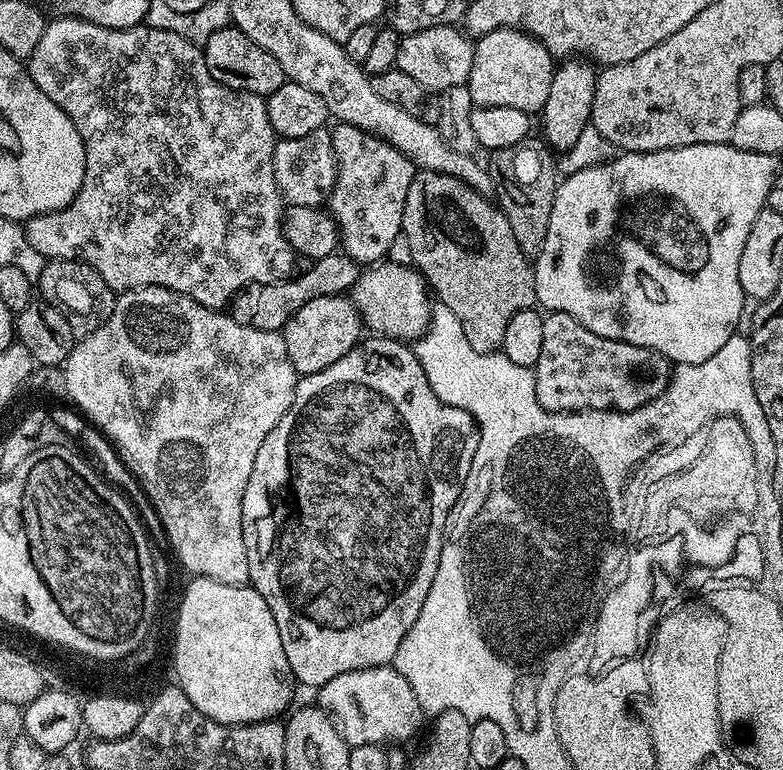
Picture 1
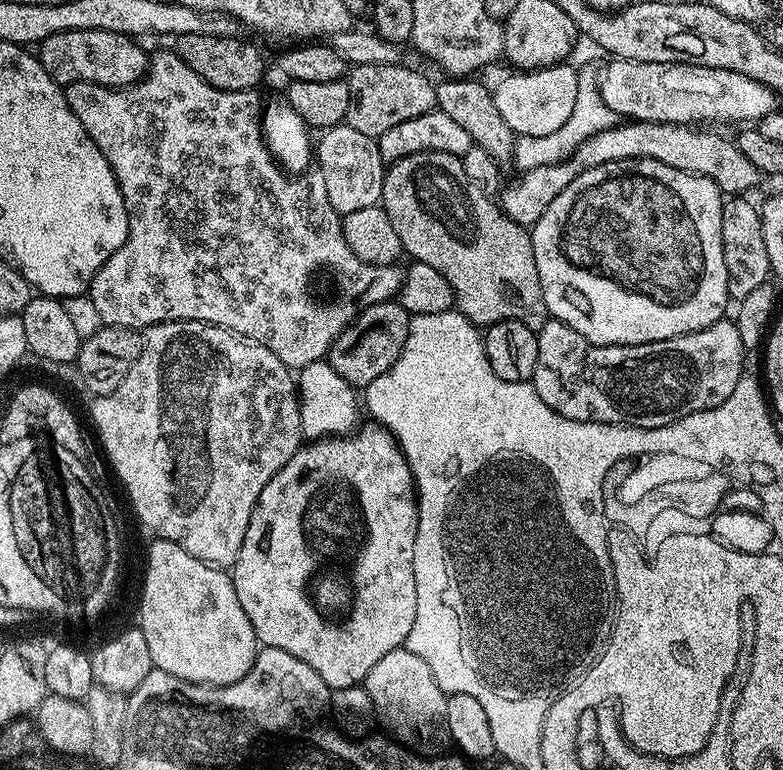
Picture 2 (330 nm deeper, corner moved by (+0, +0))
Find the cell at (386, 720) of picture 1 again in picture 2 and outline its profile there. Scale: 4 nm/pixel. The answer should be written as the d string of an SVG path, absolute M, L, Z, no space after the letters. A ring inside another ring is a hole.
M407 646L395 648L390 654L386 654L386 658L382 658L382 662L378 662L378 666L374 666L374 670L370 670L368 677L362 681L362 686L374 702L379 723L381 725L384 723L389 728L387 731L399 743L405 746L419 746L421 749L428 747L432 747L432 750L439 749L436 747L439 746L440 739L445 739L446 736L448 696L438 686L430 666L426 666L426 662L418 658L418 654L411 652Z

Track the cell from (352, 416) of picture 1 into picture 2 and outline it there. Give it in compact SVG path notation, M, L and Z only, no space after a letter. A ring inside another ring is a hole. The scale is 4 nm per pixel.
M383 426L374 427L376 428L361 427L355 434L316 438L301 446L288 459L286 466L282 466L282 470L278 470L278 474L274 474L274 478L266 482L252 511L240 557L230 568L232 585L238 594L238 602L242 602L242 610L246 610L246 618L250 618L254 626L257 641L263 647L281 648L286 650L286 654L294 654L294 658L306 662L306 666L310 666L310 670L314 670L314 674L318 674L318 678L322 678L322 682L326 682L332 690L357 687L368 677L370 670L374 670L374 666L378 666L378 662L386 658L386 654L390 654L407 641L410 626L414 626L416 613L414 542L420 517L416 482L412 478L408 460L404 457L404 452L395 436Z

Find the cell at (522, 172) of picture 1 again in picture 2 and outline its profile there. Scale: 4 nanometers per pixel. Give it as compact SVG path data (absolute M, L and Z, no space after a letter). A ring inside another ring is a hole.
M444 78L444 81L439 81L436 84L436 108L450 114L450 118L454 118L458 126L463 126L466 134L470 134L473 145L486 150L486 154L490 154L490 158L498 162L501 172L511 173L510 170L513 171L514 168L517 135L510 130L510 126L506 126L506 121L492 97L492 88L476 79L480 78Z

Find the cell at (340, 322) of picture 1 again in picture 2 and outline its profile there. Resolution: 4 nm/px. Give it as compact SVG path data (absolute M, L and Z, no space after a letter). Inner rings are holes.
M395 299L380 301L364 309L335 340L326 357L329 364L357 390L367 389L374 378L386 374L402 354L408 337L410 313Z

